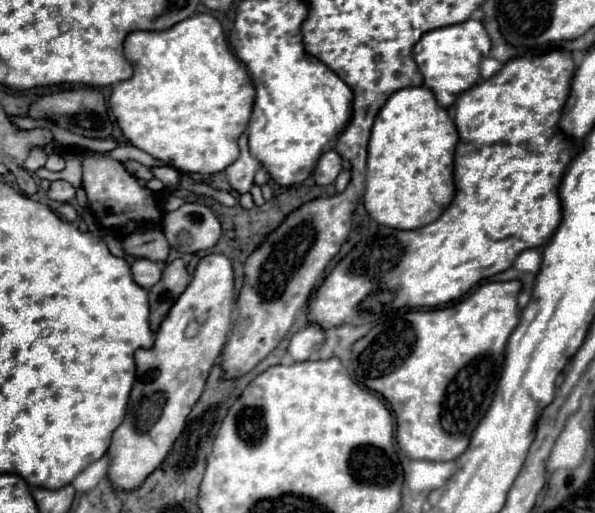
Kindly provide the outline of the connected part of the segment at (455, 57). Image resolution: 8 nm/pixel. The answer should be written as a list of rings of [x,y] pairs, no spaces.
[[[467,19],[457,25],[433,29],[425,33],[419,43],[413,47],[413,59],[419,65],[419,71],[425,77],[425,87],[435,93],[435,99],[441,107],[451,107],[459,93],[467,91],[481,79],[479,63],[489,55],[489,35],[483,25],[475,19]]]

